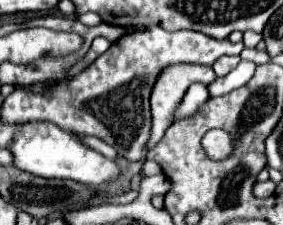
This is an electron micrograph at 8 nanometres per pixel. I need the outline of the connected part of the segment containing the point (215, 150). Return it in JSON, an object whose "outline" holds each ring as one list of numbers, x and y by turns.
{"outline":[[209,130,203,138,203,150,211,160,223,160,231,150,235,150,235,138,225,130]]}

